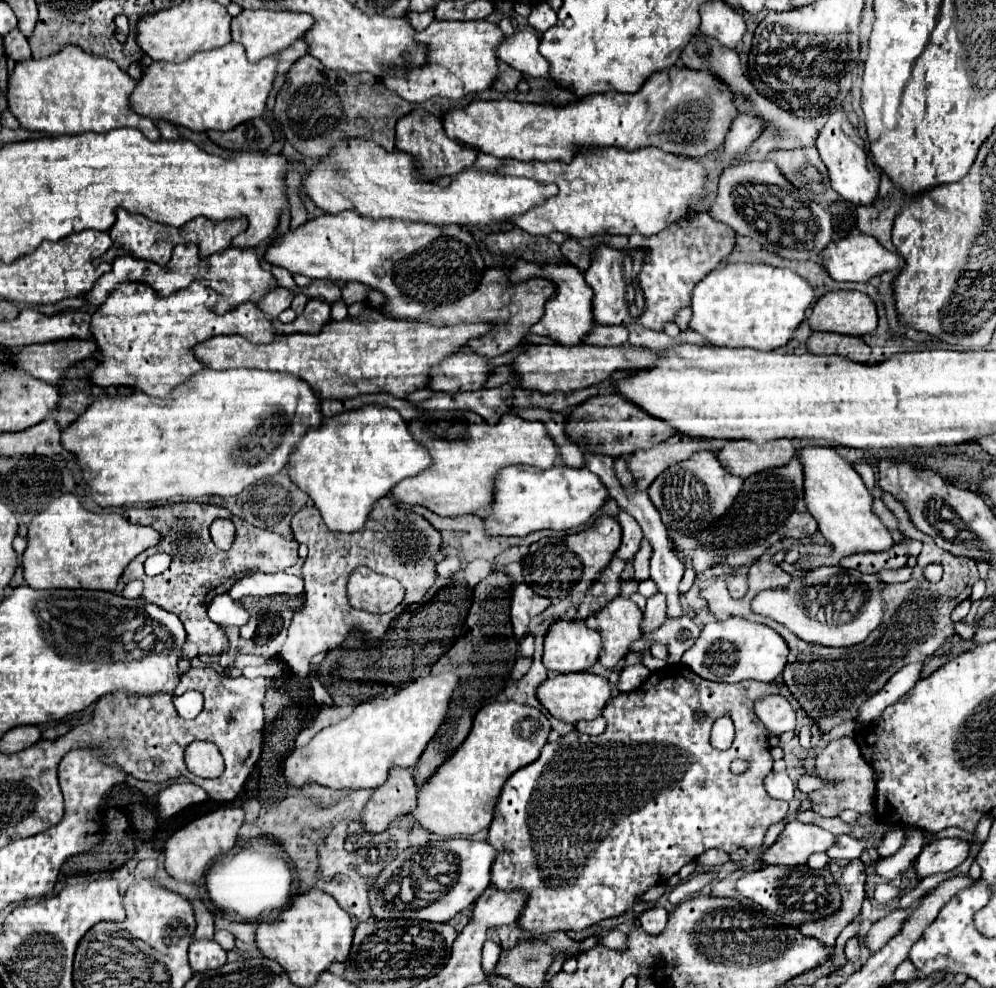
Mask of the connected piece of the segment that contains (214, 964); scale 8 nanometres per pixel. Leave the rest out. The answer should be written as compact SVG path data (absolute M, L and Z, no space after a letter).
M192 940L188 958L194 972L216 970L226 964L226 950L214 940Z

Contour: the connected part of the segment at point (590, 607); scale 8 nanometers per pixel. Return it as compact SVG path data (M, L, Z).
M616 556L612 558L606 570L598 574L592 588L586 592L584 602L578 606L576 620L584 622L590 614L602 610L608 602L612 602L620 594L620 572L624 570L624 566L626 566L626 560L620 560Z

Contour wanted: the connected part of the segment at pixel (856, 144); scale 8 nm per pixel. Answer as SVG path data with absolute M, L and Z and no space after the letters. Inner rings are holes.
M838 108L836 112L830 114L826 126L820 130L820 136L816 140L816 148L818 148L822 162L828 168L832 188L844 200L858 204L858 206L868 206L876 200L878 186L880 186L880 172L876 166L872 166L870 156L864 150L864 140L858 136L856 128L850 124L848 112L844 108Z

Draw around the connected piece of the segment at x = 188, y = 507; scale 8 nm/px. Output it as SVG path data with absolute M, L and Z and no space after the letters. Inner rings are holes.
M182 502L182 506L178 506L178 510L174 510L174 514L166 514L166 510L162 510L162 506L128 508L126 518L130 518L130 522L134 522L134 524L152 526L160 534L174 534L174 526L182 526L182 530L186 530L186 536L192 536L190 546L186 546L186 550L178 550L178 558L174 558L170 568L164 570L162 574L158 574L158 576L144 574L142 564L148 558L146 552L142 552L136 560L132 560L122 574L124 582L142 578L144 580L142 598L158 604L160 608L164 608L168 612L174 612L182 620L186 634L188 634L186 644L182 648L182 658L194 658L200 654L222 654L228 650L228 640L226 640L224 630L220 626L216 626L214 622L210 622L206 616L206 608L214 596L228 592L246 574L282 572L282 570L290 568L292 564L296 564L296 560L298 560L298 542L296 540L284 540L276 532L252 526L246 520L232 516L222 506ZM216 518L228 518L236 526L234 544L230 550L220 550L210 540L208 526Z

